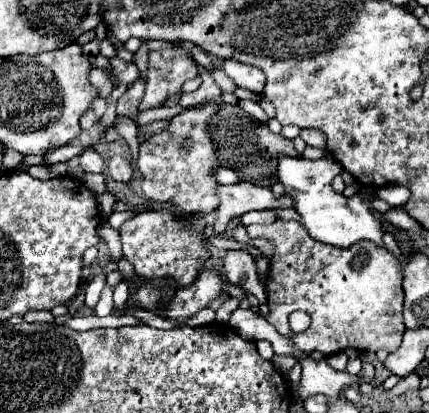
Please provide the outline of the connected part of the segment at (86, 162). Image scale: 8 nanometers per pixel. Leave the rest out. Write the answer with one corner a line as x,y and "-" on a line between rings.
89,148
81,154
81,168
83,168
83,172
103,172
105,160
93,148

